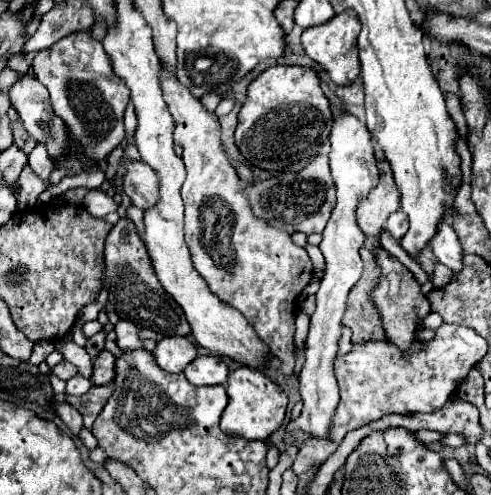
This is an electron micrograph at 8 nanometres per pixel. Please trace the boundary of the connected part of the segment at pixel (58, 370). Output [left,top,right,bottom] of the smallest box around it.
[53,361,77,381]

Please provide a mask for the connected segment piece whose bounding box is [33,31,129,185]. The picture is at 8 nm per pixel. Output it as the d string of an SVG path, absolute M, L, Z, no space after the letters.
M75 31L57 41L53 47L39 51L33 59L33 69L35 77L49 89L53 111L63 119L71 141L67 155L53 157L55 169L49 175L49 185L57 185L63 177L91 171L117 145L121 145L125 139L123 113L129 103L129 91L127 85L113 73L107 53L89 31Z

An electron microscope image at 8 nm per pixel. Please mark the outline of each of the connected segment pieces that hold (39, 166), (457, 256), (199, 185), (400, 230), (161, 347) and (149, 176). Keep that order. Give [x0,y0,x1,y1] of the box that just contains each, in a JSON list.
[[29,143,51,183],[431,223,463,273],[159,63,313,373],[385,211,407,241],[153,337,197,373],[121,157,159,211]]

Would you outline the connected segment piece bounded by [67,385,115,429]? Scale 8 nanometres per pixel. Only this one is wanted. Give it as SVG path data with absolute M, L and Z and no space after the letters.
M93 385L85 395L81 395L81 397L67 397L67 403L69 405L73 405L81 415L83 415L83 419L85 419L85 429L91 429L93 427L93 421L97 419L97 415L101 413L101 409L105 407L105 403L107 403L107 399L111 397L111 393L113 393L113 385L101 385L101 387L97 387L97 385Z

